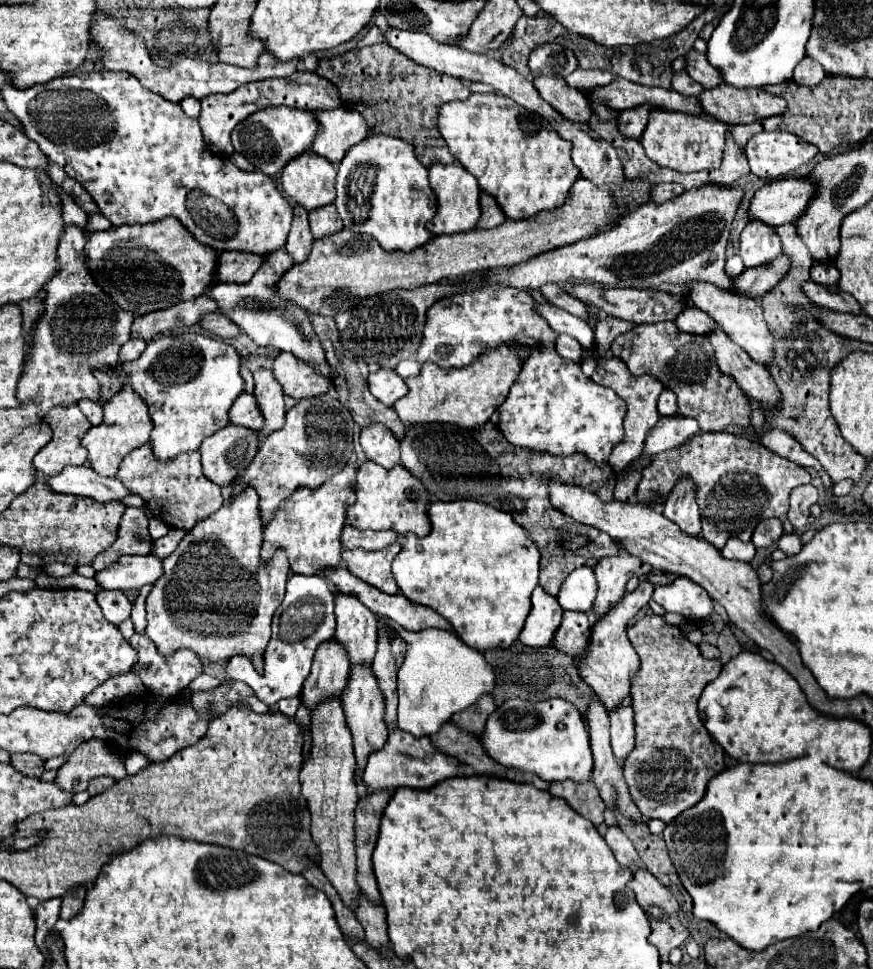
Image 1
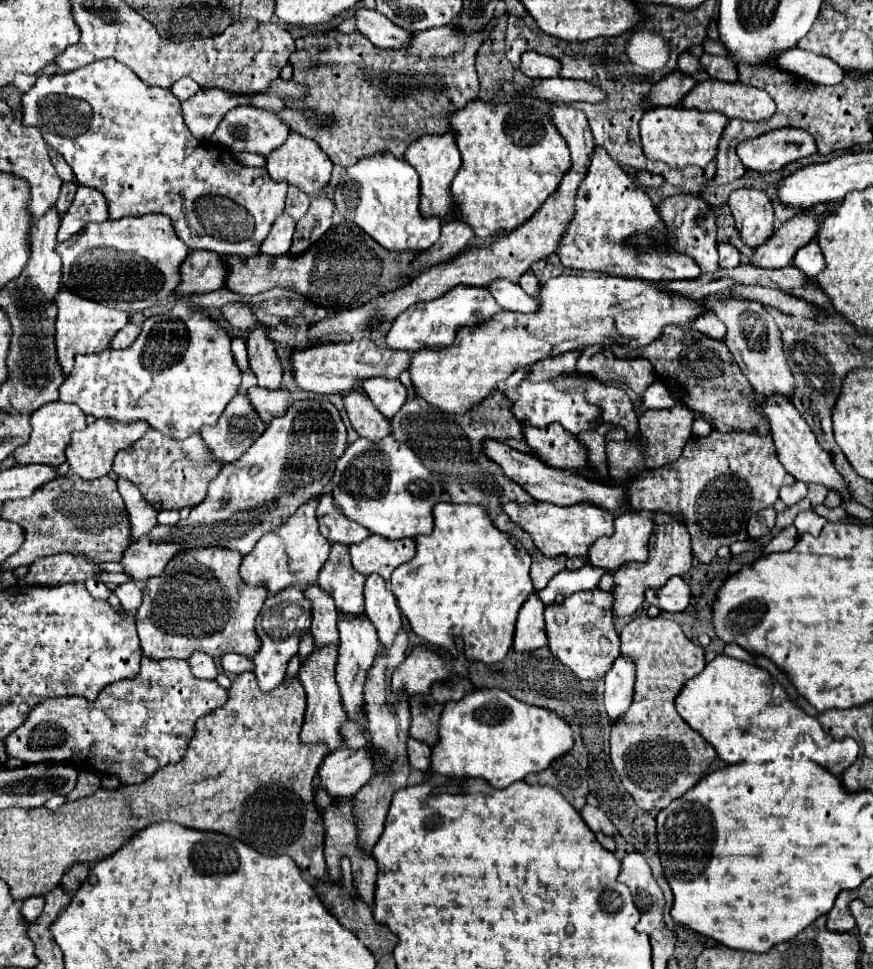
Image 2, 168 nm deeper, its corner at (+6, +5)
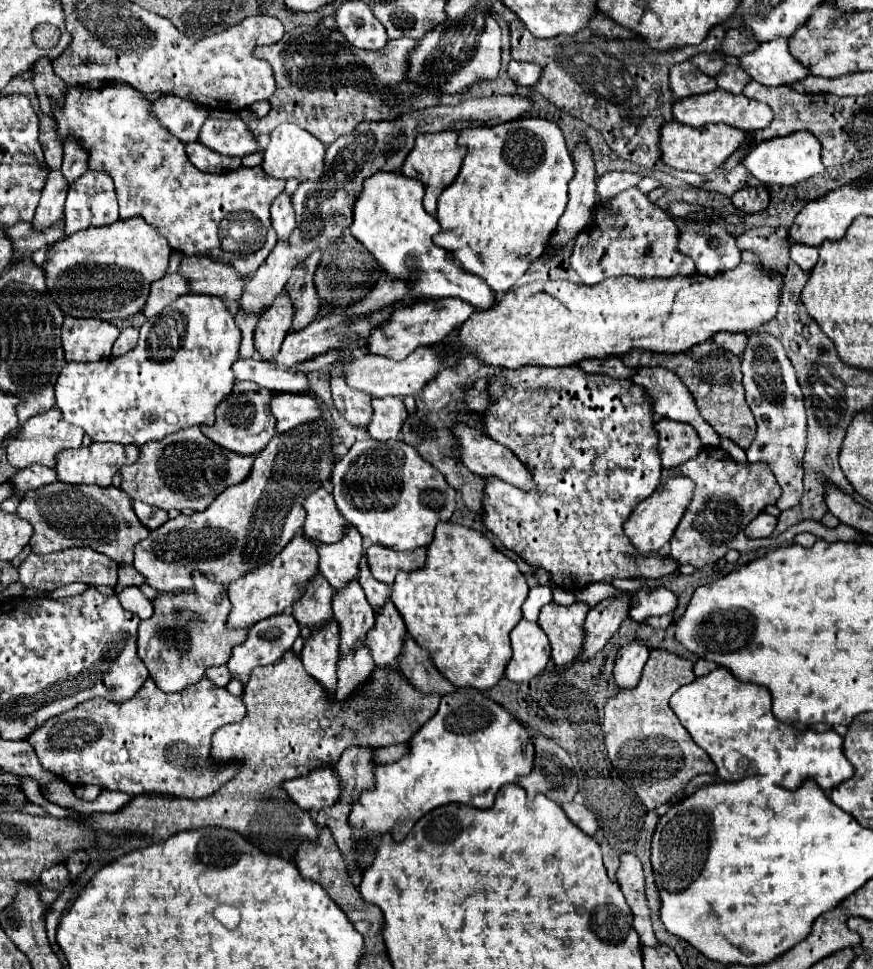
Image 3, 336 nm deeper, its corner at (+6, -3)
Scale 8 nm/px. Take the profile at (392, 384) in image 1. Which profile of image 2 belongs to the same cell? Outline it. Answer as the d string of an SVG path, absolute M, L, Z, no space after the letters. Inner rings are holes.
M368 379L368 383L362 383L362 389L386 419L392 419L408 397L406 387L398 379Z

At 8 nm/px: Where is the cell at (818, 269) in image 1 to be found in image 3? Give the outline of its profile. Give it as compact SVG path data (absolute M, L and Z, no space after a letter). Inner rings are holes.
M792 245L790 247L790 257L794 259L794 263L800 269L812 271L812 267L816 265L816 259L818 259L818 249L816 247L806 247L806 245Z

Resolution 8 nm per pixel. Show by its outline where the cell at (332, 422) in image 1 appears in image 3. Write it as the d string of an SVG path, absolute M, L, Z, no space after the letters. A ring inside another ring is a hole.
M322 421L306 423L286 433L276 433L272 441L254 455L252 471L248 473L248 479L244 479L244 483L236 483L228 487L228 491L222 491L206 511L188 517L178 515L176 519L170 519L162 527L150 531L150 535L134 547L134 567L156 591L182 591L192 587L192 571L202 571L212 581L228 585L234 579L240 579L248 571L256 569L258 565L274 559L302 529L304 499L312 491L316 491L316 487L322 487L322 483L330 477L336 459L332 447L332 433Z

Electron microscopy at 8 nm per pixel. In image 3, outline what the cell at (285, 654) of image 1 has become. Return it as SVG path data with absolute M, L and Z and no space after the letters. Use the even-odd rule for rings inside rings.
M290 613L262 619L260 623L252 625L248 639L232 649L232 655L230 655L228 663L226 663L226 667L230 669L232 675L250 675L252 669L258 667L258 665L278 663L278 661L282 659L282 655L292 649L292 643L294 643L298 637L300 637L300 625L296 623L296 619L294 619Z

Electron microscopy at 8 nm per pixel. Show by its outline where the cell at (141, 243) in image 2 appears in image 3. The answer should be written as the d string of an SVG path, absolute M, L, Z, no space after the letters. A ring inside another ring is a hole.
M130 219L60 239L60 243L48 251L42 267L46 271L48 291L64 315L116 321L142 311L150 285L162 279L168 269L170 253L168 241L156 227L150 227L142 219ZM98 265L118 265L124 269L98 269Z

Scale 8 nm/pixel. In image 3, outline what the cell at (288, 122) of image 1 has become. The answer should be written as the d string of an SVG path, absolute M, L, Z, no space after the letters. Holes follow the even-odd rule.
M238 117L208 119L200 131L198 141L204 143L208 149L228 157L244 157L262 151L262 147L256 141L256 135Z

